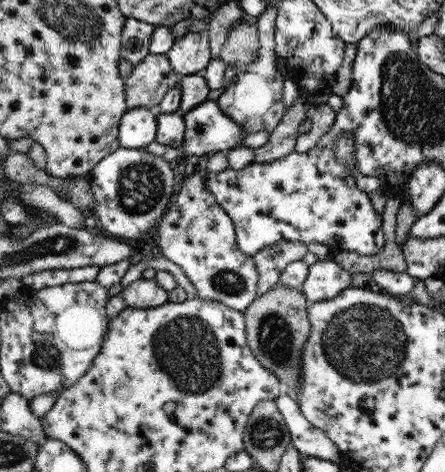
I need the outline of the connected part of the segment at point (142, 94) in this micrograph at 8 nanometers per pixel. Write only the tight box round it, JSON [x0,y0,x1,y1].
[126,53,180,109]

